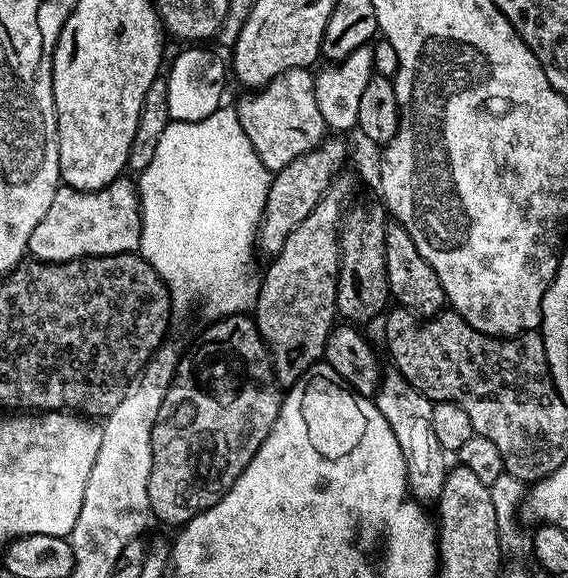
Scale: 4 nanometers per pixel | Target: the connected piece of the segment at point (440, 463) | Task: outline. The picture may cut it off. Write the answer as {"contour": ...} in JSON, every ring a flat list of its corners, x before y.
{"contour":[[393,368,381,371,378,393,373,395,372,401,380,408,380,416,388,420,388,428,392,428,396,444,400,444,400,452,404,452,409,493,423,504,437,503,448,473,448,452,440,448,440,440,436,440,436,431,432,429,434,403,428,396,424,396,424,392,412,388,401,372]]}

